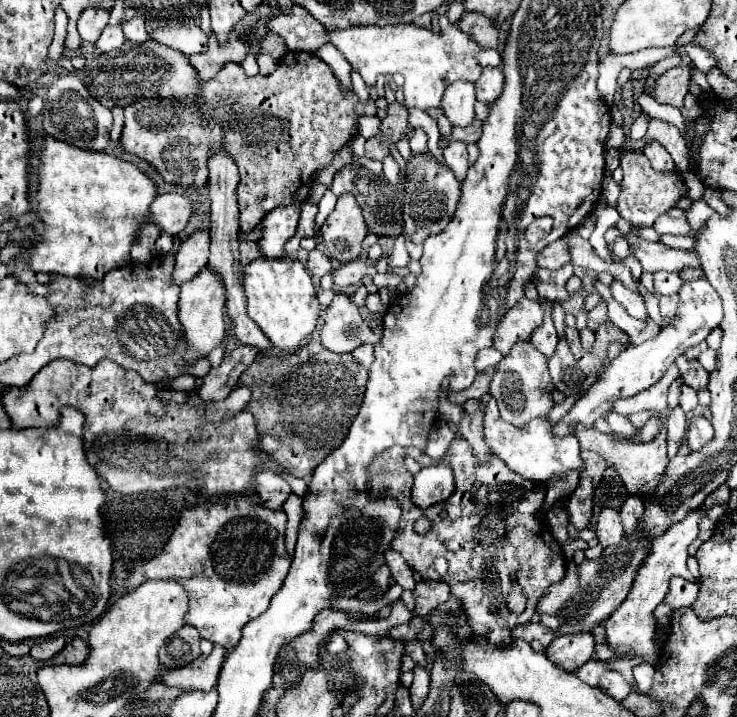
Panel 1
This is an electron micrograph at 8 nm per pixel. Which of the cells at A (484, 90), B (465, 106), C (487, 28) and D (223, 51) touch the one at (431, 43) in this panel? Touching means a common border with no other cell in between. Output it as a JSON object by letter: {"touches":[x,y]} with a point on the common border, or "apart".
{"A":{"touches":[484,68]},"B":{"touches":[449,85]},"C":{"touches":[473,40]},"D":"apart"}

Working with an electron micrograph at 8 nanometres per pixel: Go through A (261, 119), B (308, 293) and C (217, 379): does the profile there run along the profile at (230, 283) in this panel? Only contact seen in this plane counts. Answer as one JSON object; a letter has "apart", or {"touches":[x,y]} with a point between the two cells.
{"A":{"touches":[228,155]},"B":{"touches":[249,315]},"C":{"touches":[251,345]}}

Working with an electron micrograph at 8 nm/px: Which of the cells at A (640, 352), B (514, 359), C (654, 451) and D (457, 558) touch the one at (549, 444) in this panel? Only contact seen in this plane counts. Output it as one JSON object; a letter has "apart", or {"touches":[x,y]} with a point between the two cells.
{"A":{"touches":[557,435]},"B":{"touches":[510,422]},"C":{"touches":[577,441]},"D":{"touches":[516,471]}}

